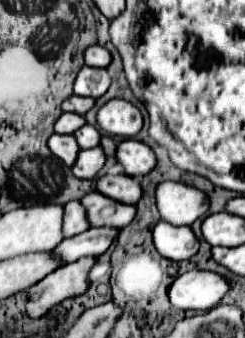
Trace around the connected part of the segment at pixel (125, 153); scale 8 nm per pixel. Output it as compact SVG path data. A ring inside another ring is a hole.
M137 139L121 141L117 147L117 159L125 167L125 173L135 179L141 179L149 171L153 171L157 165L157 157L153 149L147 143Z

